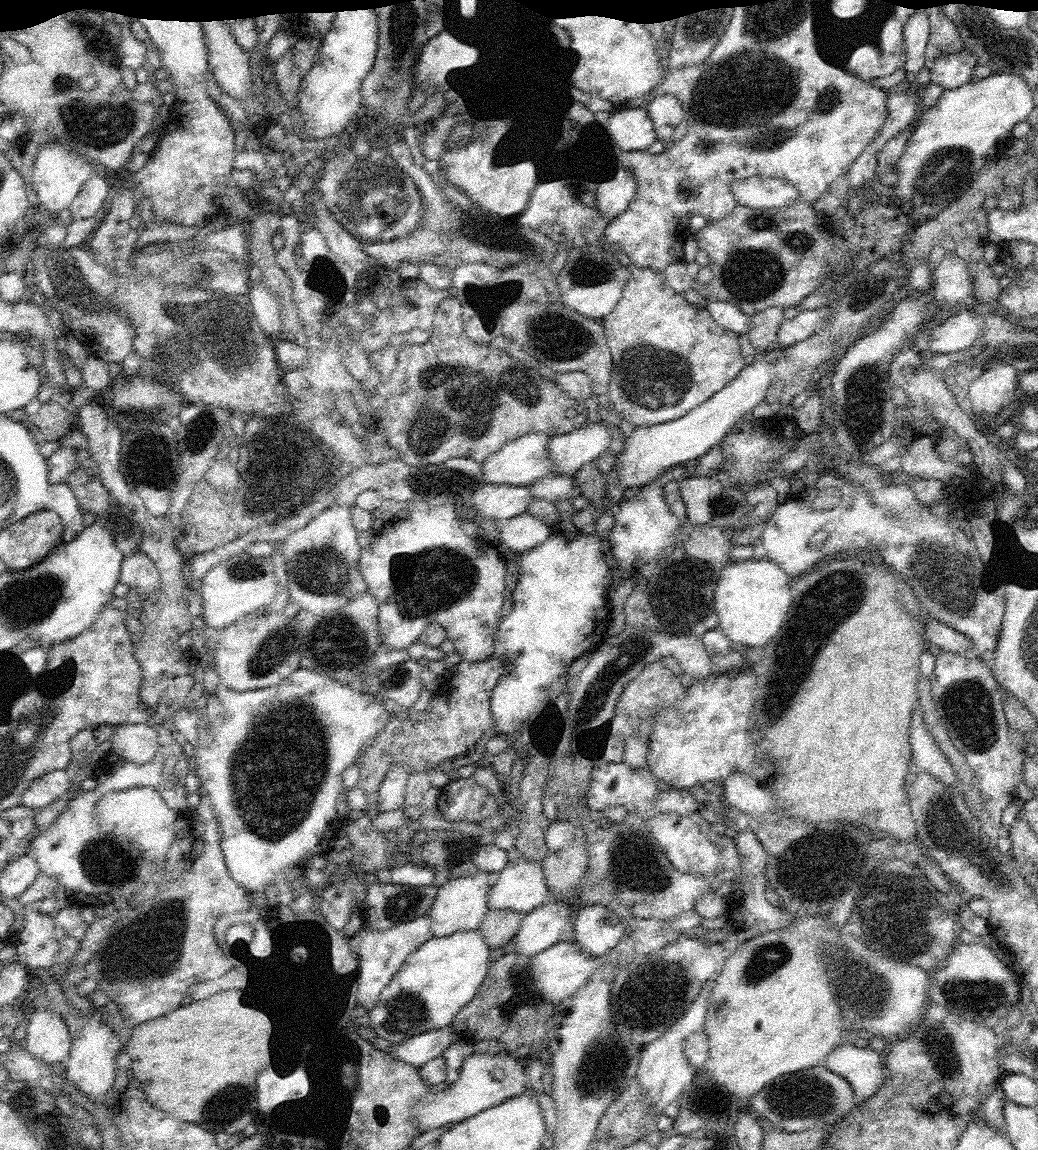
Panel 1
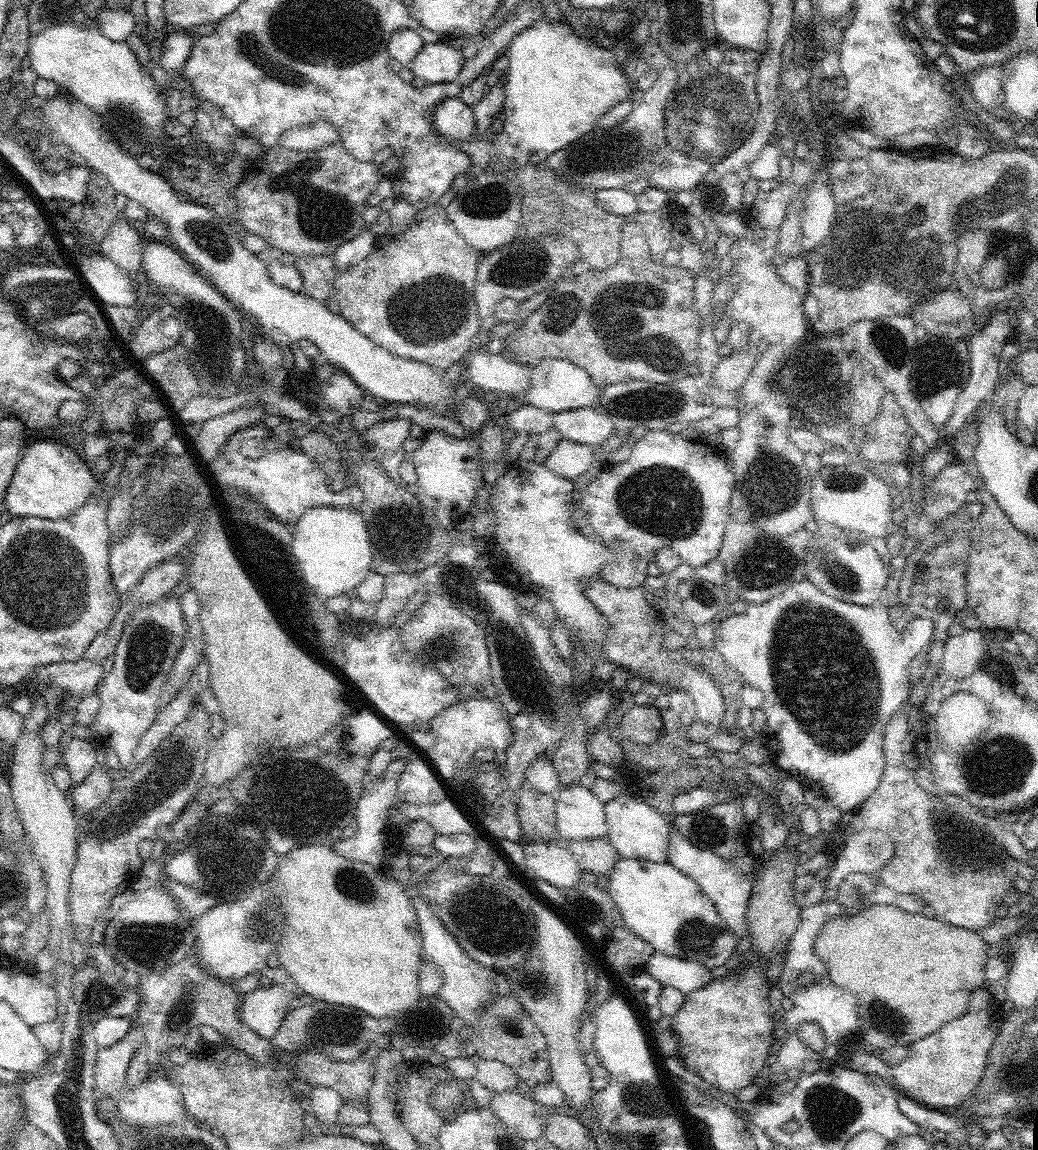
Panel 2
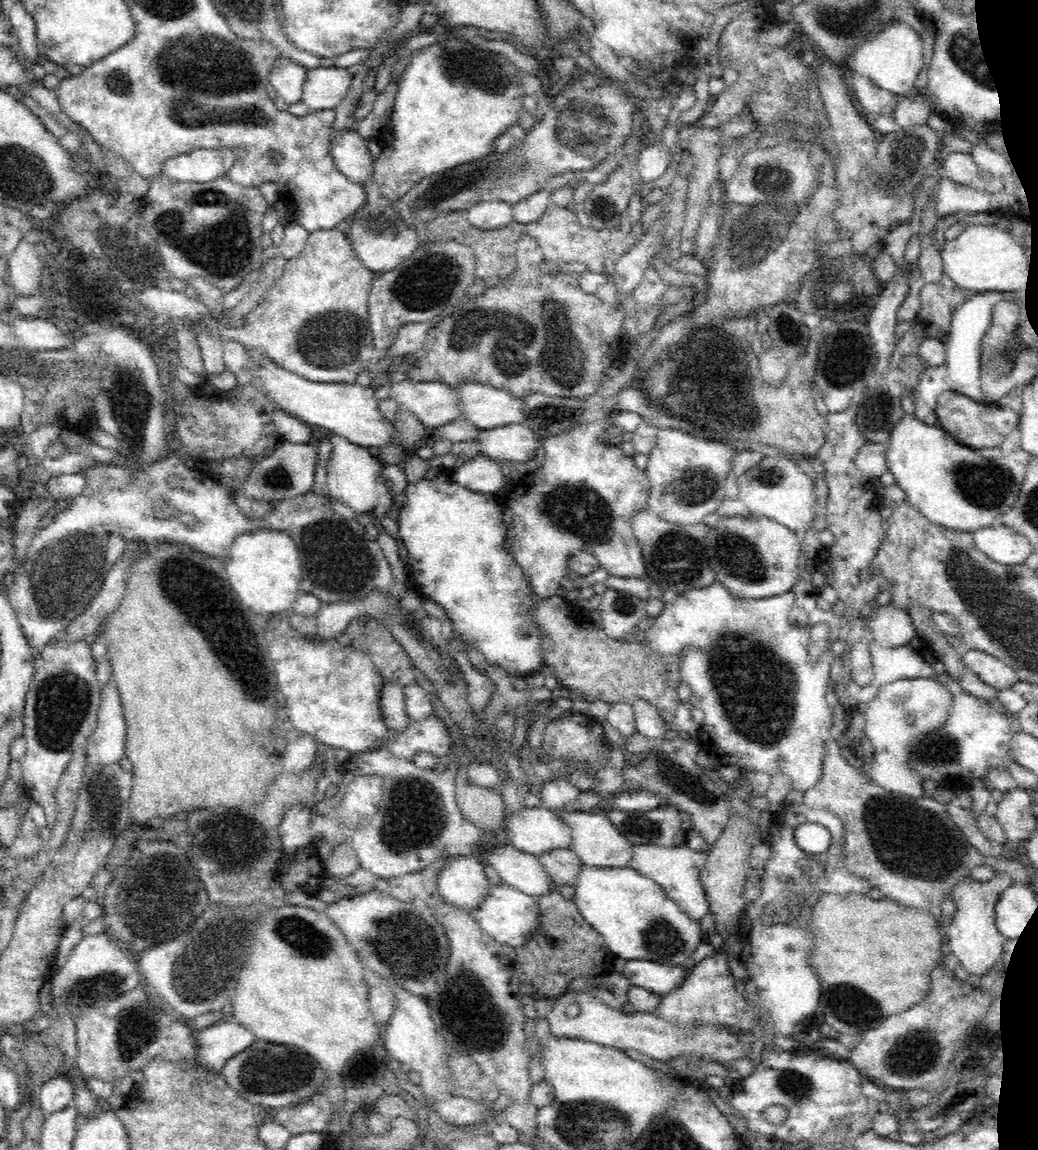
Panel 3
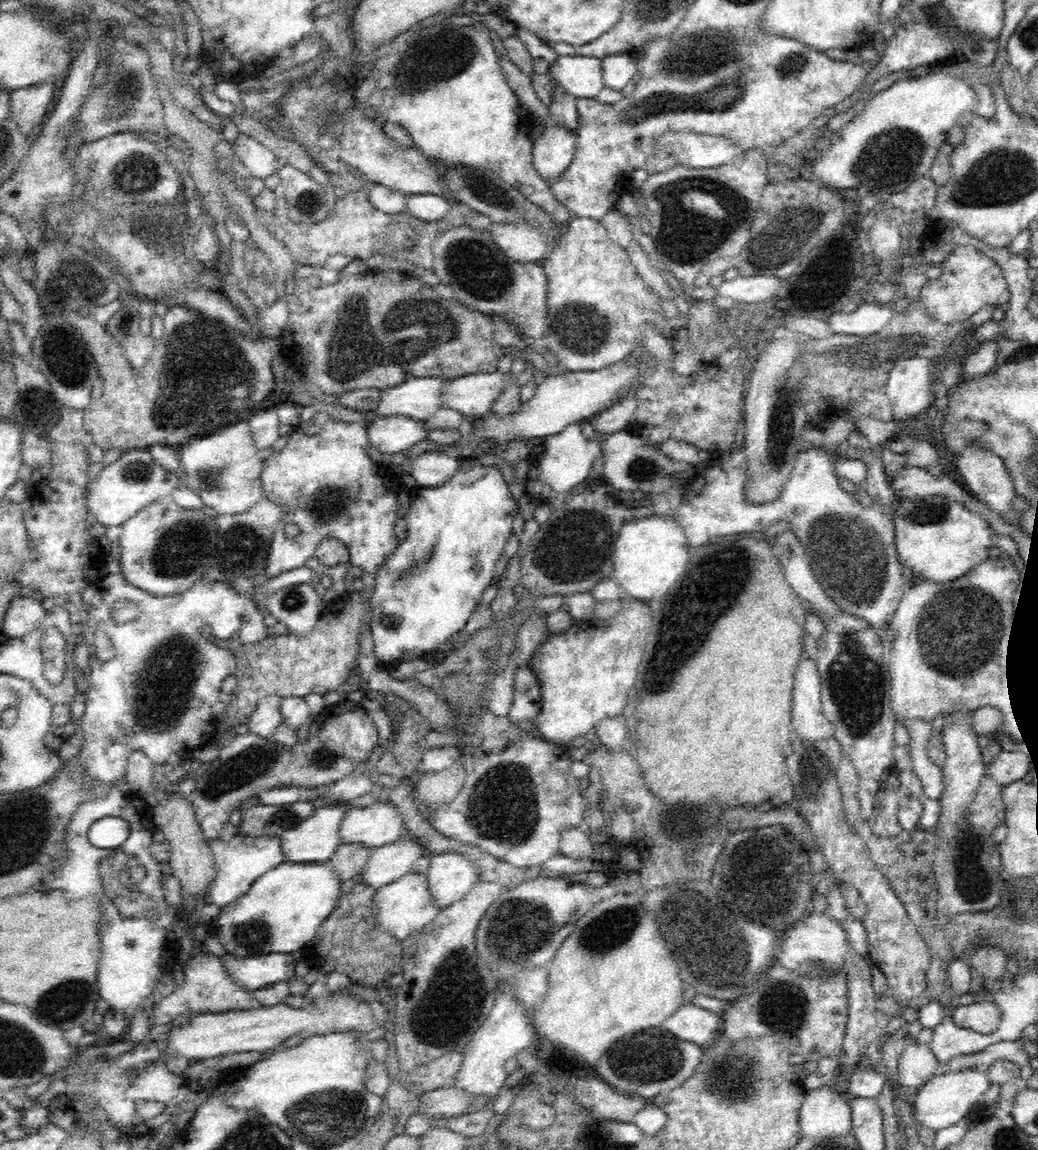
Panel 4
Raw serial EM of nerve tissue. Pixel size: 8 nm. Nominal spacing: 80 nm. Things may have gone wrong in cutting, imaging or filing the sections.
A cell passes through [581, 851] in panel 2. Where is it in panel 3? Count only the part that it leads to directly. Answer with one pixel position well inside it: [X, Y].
[563, 866]

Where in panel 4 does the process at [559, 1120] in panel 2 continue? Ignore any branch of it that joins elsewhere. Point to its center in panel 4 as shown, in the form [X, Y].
[404, 1149]

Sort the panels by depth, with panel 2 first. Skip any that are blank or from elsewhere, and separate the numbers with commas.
2, 1, 3, 4

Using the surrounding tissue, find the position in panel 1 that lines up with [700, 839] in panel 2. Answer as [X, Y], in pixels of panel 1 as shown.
[405, 914]

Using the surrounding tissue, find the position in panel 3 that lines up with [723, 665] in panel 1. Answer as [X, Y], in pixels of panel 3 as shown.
[299, 633]

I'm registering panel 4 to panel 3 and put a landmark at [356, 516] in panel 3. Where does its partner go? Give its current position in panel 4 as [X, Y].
[557, 506]

